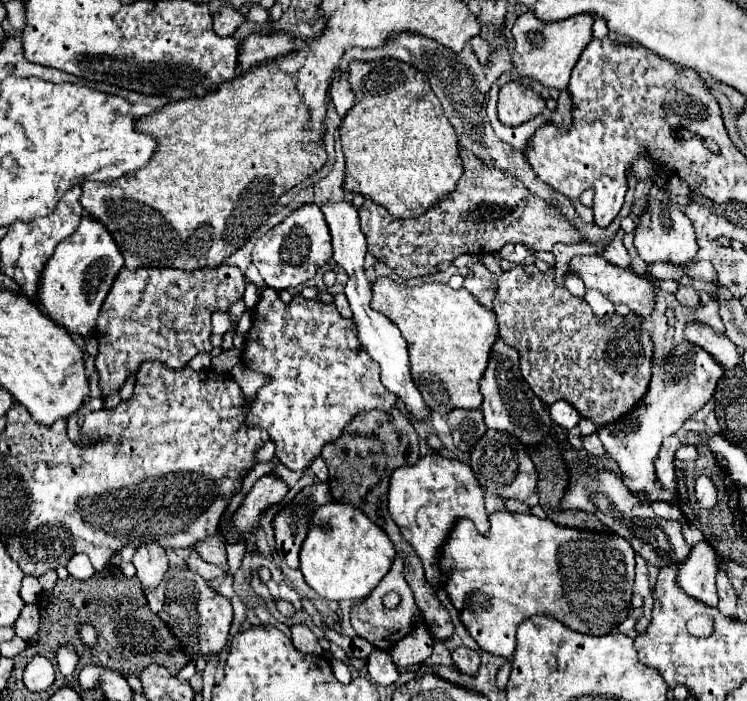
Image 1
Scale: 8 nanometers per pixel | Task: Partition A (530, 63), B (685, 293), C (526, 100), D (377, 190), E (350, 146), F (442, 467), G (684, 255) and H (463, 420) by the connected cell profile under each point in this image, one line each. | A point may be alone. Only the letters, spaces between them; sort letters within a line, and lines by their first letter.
A
B
C
D E
F
G
H

